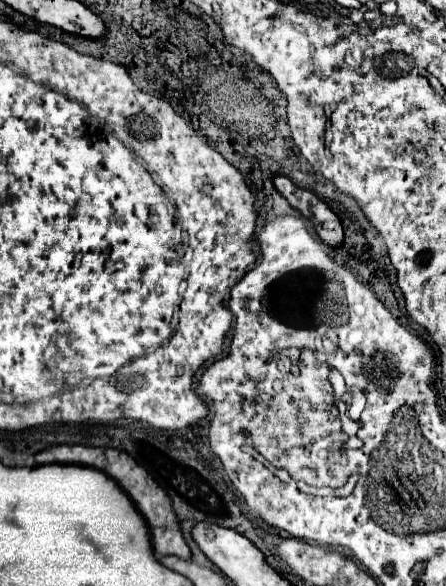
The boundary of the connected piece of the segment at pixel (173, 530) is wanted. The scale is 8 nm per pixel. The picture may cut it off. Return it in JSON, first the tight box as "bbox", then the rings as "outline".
{"bbox":[35,444,191,560],"outline":[[[61,444],[61,446],[45,448],[45,450],[35,454],[35,464],[53,464],[53,462],[57,462],[57,464],[83,464],[83,466],[91,466],[91,468],[97,468],[97,470],[103,470],[105,474],[109,474],[115,482],[119,482],[119,486],[135,502],[137,510],[147,518],[155,554],[159,558],[175,554],[175,556],[179,556],[183,560],[191,560],[191,550],[189,550],[189,546],[187,546],[187,542],[183,538],[181,524],[179,524],[179,518],[177,518],[177,514],[175,514],[175,510],[171,506],[169,494],[127,452],[121,452],[121,450],[115,450],[115,448],[91,448],[91,446],[79,446],[79,444],[75,444],[75,446]]]}

